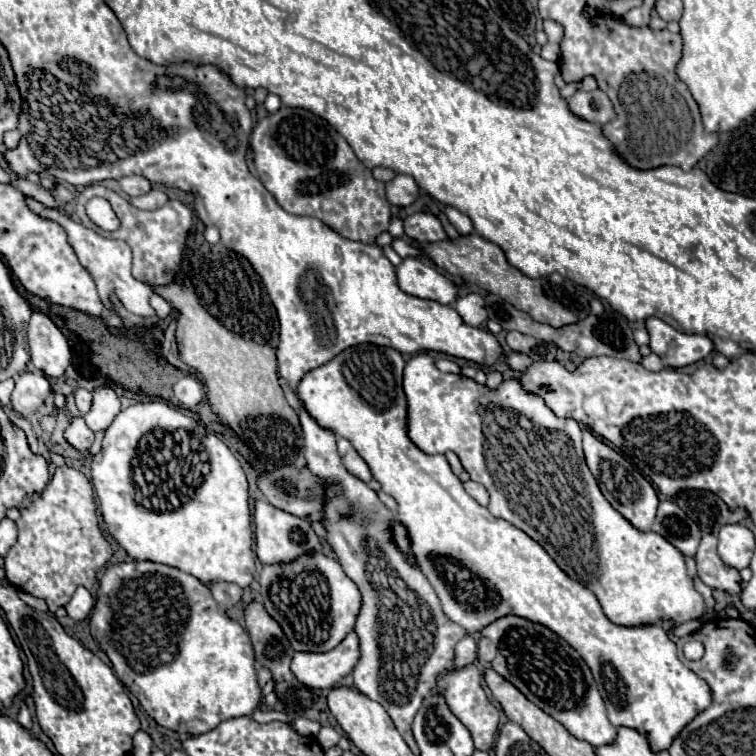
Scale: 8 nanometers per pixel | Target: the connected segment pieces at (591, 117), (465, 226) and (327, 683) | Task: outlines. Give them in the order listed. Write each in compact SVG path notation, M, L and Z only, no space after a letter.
M599 88L593 90L593 92L583 92L583 90L577 90L569 100L569 110L587 120L587 122L593 122L593 124L607 124L615 112L611 110L611 102L607 98L607 94L603 94Z
M445 206L445 208L443 208L443 214L445 214L447 220L457 228L457 232L459 232L461 236L467 236L467 234L473 232L473 222L471 222L465 214L461 214L459 210L455 210L455 208L451 208L451 206Z
M353 632L347 638L329 650L327 654L295 654L291 670L299 682L309 688L335 688L345 676L353 672L361 658L359 636Z

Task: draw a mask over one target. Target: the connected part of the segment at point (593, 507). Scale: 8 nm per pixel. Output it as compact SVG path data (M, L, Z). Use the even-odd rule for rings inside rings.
M426 352L415 354L405 364L403 390L407 394L409 438L415 442L415 446L419 446L427 454L443 454L449 450L455 452L463 468L469 472L469 478L489 490L489 512L497 518L511 522L513 526L521 528L529 538L539 542L569 578L587 586L595 594L605 616L613 624L641 626L655 620L671 620L679 626L687 620L699 618L705 612L705 602L701 594L693 588L693 580L687 576L683 554L661 534L637 530L605 500L595 478L585 466L581 450L581 428L573 418L555 416L541 396L527 392L515 378L503 380L497 390L491 390L485 384L481 384L479 390L479 382L471 378L437 370L435 360ZM483 400L491 400L493 404L483 408Z

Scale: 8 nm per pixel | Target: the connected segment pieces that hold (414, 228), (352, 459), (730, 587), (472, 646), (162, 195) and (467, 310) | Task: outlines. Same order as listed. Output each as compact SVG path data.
M421 212L421 214L413 214L413 216L405 218L403 226L405 226L405 234L417 242L447 240L447 234L445 234L441 220L429 212Z
M339 438L339 440L337 440L337 446L339 446L339 454L341 454L341 460L343 460L345 468L347 468L353 476L361 478L363 482L369 482L369 480L371 480L369 466L367 466L365 460L355 452L355 448L353 448L345 438Z
M705 534L701 538L699 550L695 554L697 574L709 588L719 588L729 594L737 594L741 590L741 576L735 568L727 566L717 556L717 538L713 534Z
M467 634L463 640L457 642L455 646L455 660L453 660L453 670L461 670L477 660L477 642Z
M153 188L153 190L151 190L149 194L145 194L145 196L129 198L129 204L135 206L135 208L139 208L139 210L157 210L157 208L163 206L167 200L169 200L167 192Z
M467 294L467 296L459 298L455 302L455 310L463 318L465 324L475 326L475 328L483 326L483 322L487 320L487 310L485 310L483 298L479 294Z

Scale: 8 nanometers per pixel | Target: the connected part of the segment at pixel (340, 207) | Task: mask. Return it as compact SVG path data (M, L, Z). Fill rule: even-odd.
M281 106L253 128L251 144L259 180L289 214L319 218L345 238L365 244L375 244L375 238L389 228L385 184L371 176L345 138L323 118L309 110Z

